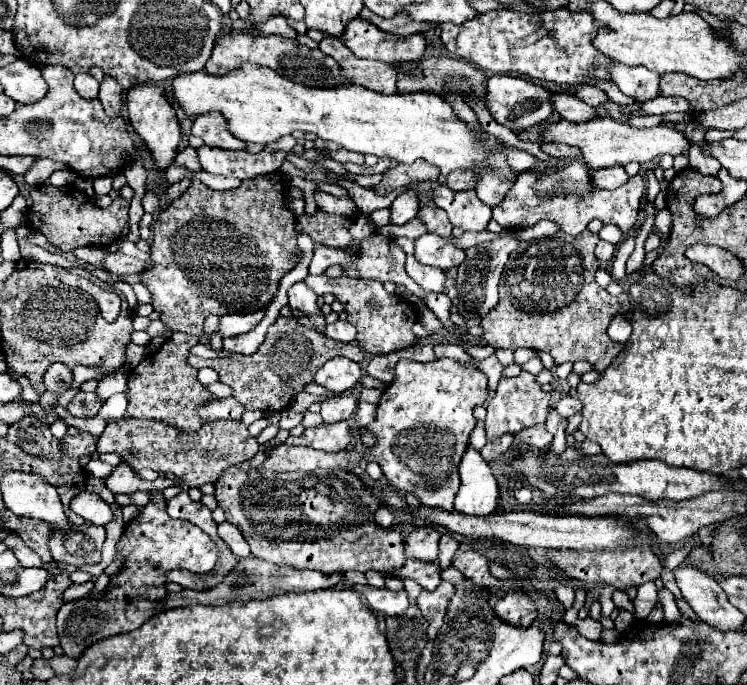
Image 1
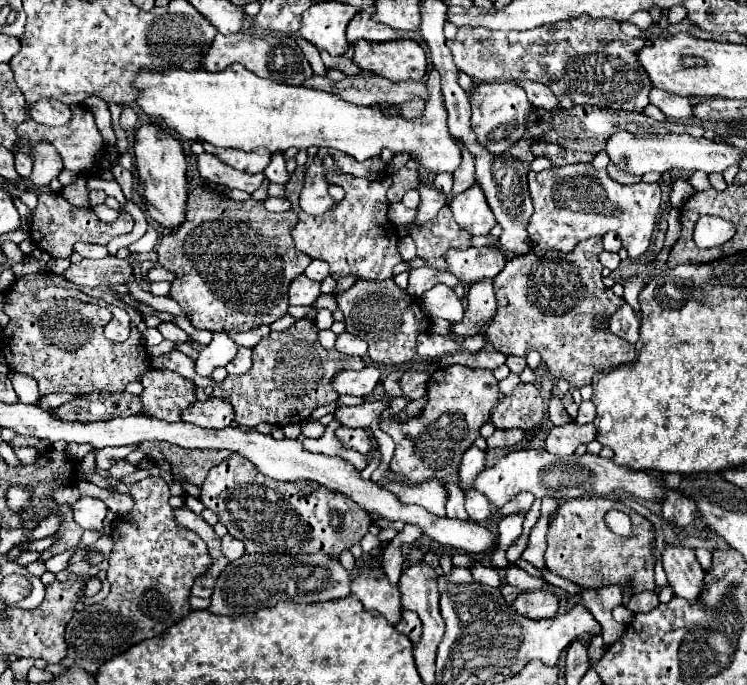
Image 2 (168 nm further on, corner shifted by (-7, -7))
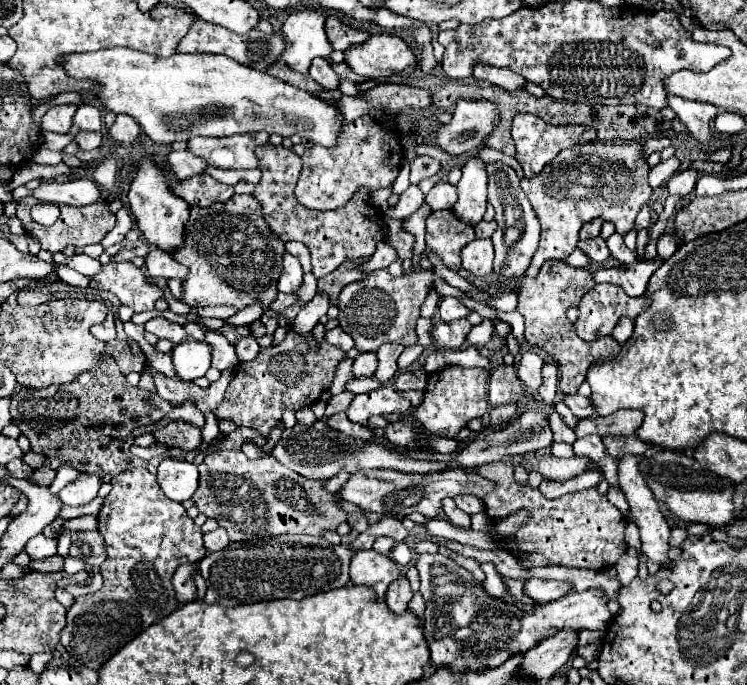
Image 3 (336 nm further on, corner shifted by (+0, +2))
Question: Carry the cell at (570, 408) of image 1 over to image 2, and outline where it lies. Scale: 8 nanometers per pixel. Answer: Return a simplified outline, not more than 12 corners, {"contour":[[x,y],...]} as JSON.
{"contour":[[583,401],[577,423],[591,423],[595,419],[593,401]]}

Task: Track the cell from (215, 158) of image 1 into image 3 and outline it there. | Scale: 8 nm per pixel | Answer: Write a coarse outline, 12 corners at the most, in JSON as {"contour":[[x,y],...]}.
{"contour":[[174,150],[168,164],[180,180],[202,174],[208,164],[190,150]]}

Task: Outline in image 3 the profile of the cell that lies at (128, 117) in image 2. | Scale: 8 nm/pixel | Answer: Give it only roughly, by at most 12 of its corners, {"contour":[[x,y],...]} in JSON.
{"contour":[[118,114],[110,136],[120,144],[134,142],[140,126]]}

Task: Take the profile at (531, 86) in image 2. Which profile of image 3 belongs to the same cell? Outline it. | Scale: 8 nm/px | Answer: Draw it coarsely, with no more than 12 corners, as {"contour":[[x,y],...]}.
{"contour":[[478,64],[472,76],[508,92],[524,90],[526,80],[510,68]]}

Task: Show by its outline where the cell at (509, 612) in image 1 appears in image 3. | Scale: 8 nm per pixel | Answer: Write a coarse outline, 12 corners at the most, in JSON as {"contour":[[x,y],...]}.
{"contour":[[560,580],[524,584],[524,594],[540,604],[566,596],[572,586]]}

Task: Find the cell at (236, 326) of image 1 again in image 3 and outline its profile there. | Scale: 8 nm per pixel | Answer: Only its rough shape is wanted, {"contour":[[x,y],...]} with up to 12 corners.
{"contour":[[186,340],[174,346],[178,376],[192,382],[210,368],[212,346]]}

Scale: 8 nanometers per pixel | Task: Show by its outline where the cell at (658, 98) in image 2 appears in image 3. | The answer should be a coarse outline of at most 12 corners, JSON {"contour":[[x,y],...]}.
{"contour":[[668,94],[668,106],[692,136],[720,150],[728,146],[711,130],[719,108]]}

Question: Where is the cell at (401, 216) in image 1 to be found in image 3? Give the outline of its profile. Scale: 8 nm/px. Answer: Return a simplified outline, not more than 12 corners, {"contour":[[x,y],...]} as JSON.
{"contour":[[436,184],[426,194],[432,210],[450,210],[458,200],[456,186]]}

